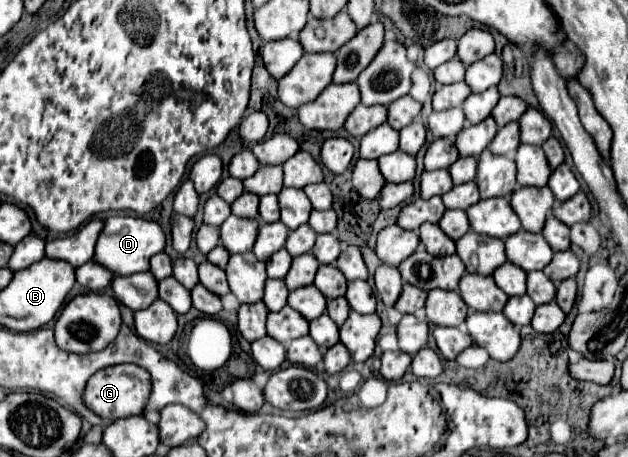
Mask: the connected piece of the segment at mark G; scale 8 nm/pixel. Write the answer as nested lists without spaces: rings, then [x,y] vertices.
[[[115,364],[115,366],[95,372],[89,378],[85,392],[83,392],[83,404],[99,418],[119,420],[119,418],[127,418],[133,414],[141,414],[147,402],[149,390],[151,390],[151,376],[143,368],[135,364]]]

